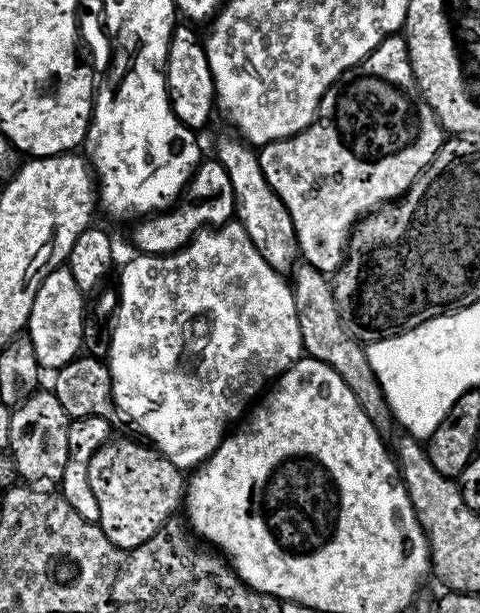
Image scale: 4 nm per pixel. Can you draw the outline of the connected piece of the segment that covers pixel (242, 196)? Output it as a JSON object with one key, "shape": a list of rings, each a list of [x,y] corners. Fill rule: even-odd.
{"shape":[[[241,138],[222,139],[218,143],[216,161],[228,173],[232,181],[236,200],[236,219],[248,233],[248,237],[256,245],[256,249],[264,257],[264,261],[281,265],[299,258],[298,238],[292,225],[292,217],[280,201],[280,197],[268,185],[264,173],[260,169],[255,148],[247,145]]]}

